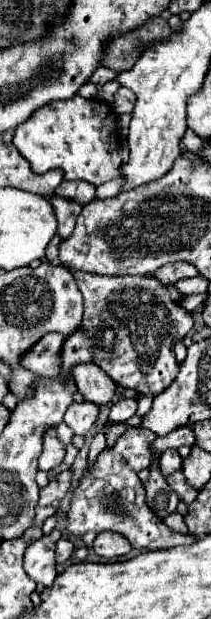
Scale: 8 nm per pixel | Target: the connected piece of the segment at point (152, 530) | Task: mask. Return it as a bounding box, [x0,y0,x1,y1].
[68,427,194,551]

